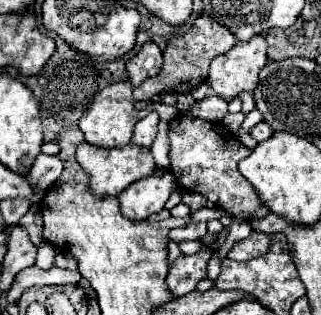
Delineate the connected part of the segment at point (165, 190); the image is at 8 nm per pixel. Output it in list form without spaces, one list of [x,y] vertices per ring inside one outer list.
[[[171,173],[139,179],[137,183],[123,189],[117,197],[123,217],[129,217],[131,221],[145,221],[149,215],[159,213],[165,207],[173,187],[175,181]]]

